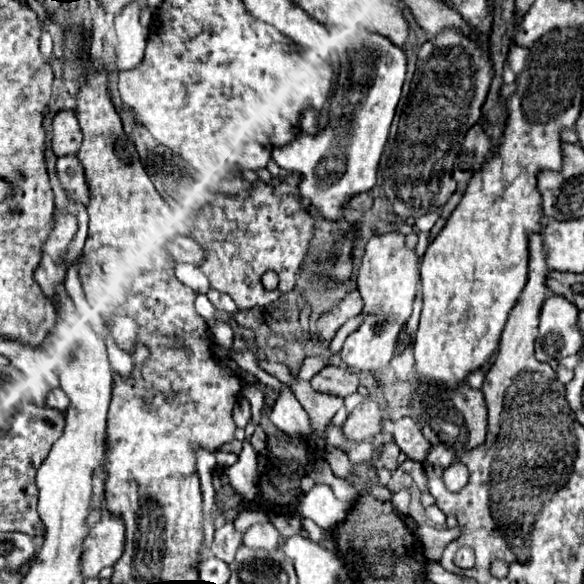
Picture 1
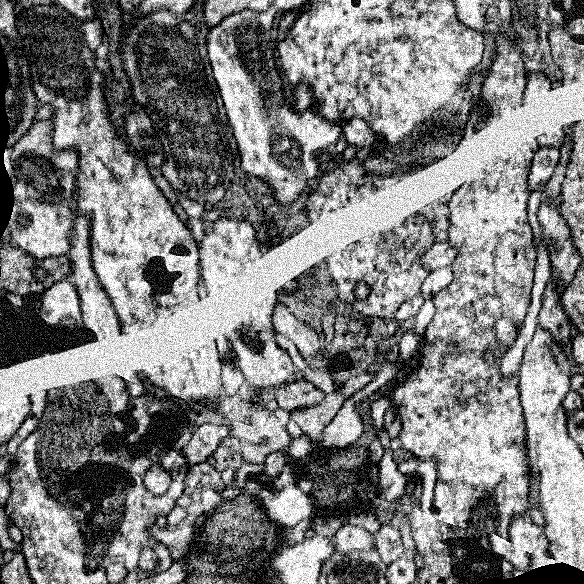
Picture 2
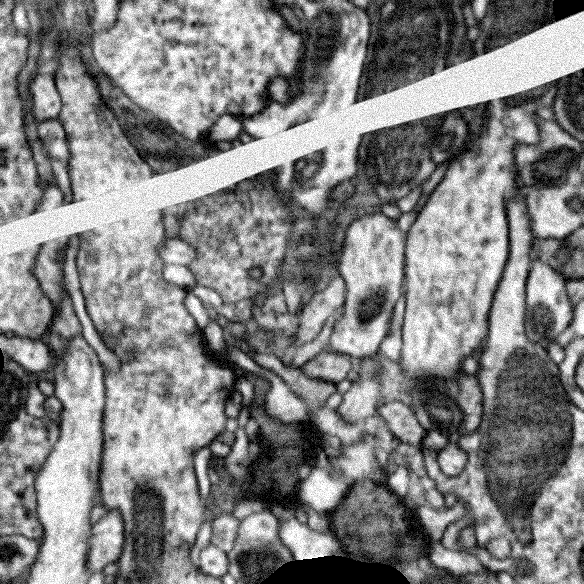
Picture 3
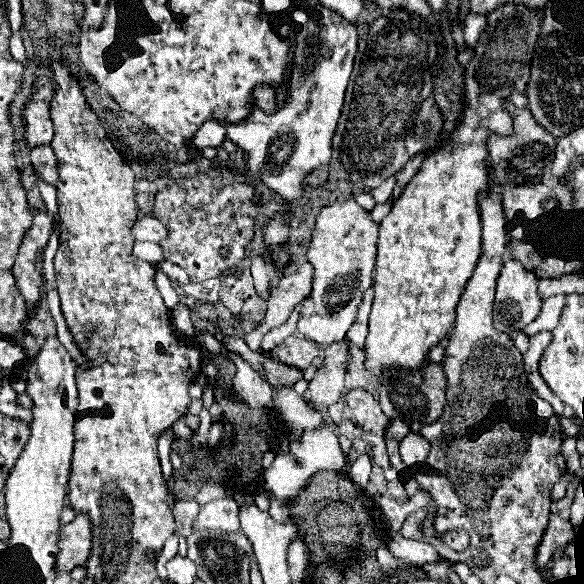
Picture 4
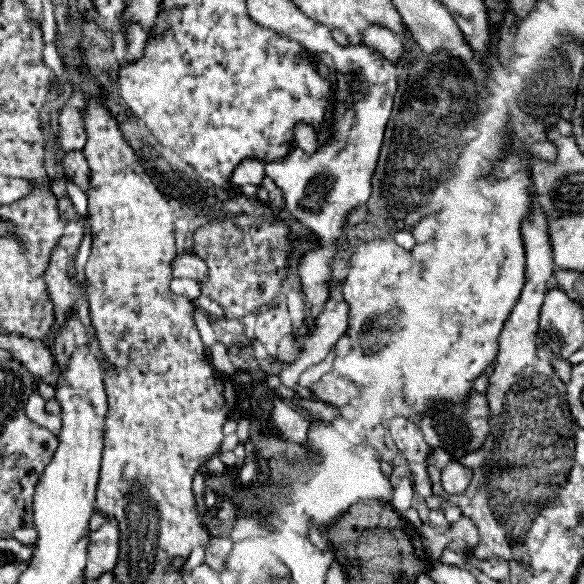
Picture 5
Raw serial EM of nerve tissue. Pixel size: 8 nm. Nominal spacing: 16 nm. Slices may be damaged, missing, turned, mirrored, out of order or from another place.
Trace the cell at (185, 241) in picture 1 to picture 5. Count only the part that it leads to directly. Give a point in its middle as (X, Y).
(188, 266)

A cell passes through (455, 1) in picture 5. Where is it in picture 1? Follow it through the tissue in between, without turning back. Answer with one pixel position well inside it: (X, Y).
(470, 0)

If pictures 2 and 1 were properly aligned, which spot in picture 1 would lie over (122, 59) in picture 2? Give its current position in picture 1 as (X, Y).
(489, 82)

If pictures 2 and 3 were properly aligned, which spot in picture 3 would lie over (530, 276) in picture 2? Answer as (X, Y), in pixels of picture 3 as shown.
(82, 282)

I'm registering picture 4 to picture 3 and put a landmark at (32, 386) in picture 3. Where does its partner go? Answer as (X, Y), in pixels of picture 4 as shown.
(3, 382)

